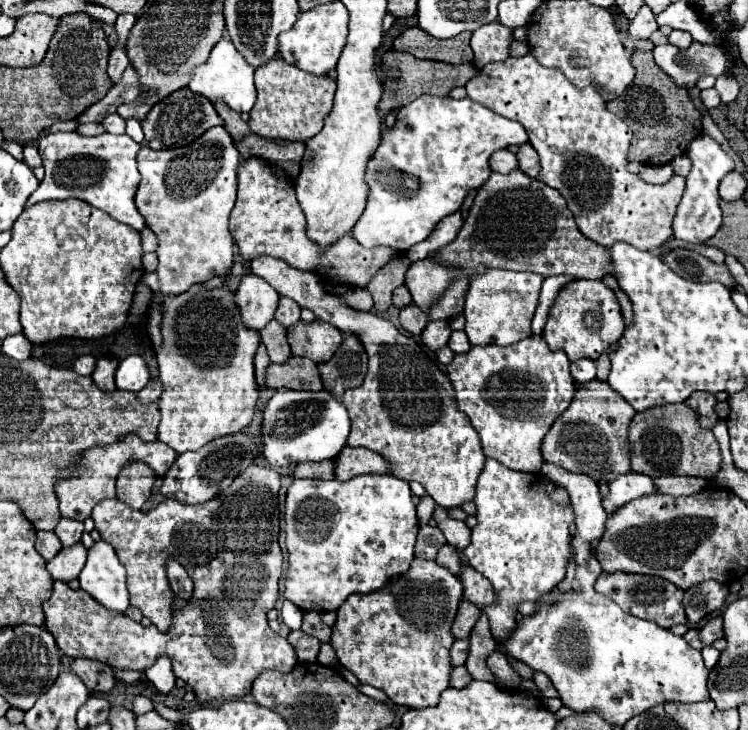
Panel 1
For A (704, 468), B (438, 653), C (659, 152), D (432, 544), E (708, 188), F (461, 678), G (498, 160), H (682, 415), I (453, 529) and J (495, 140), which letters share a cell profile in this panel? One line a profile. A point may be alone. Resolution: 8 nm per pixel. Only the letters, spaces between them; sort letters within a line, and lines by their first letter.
A H
B
C
D
E
F
G
I
J

